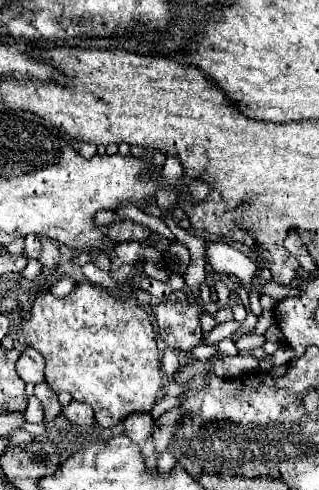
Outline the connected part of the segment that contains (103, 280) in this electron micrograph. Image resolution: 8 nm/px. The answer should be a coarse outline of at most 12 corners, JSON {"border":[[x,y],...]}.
{"border":[[92,262],[82,266],[84,276],[94,286],[112,288],[116,286],[108,272],[102,272]]}

